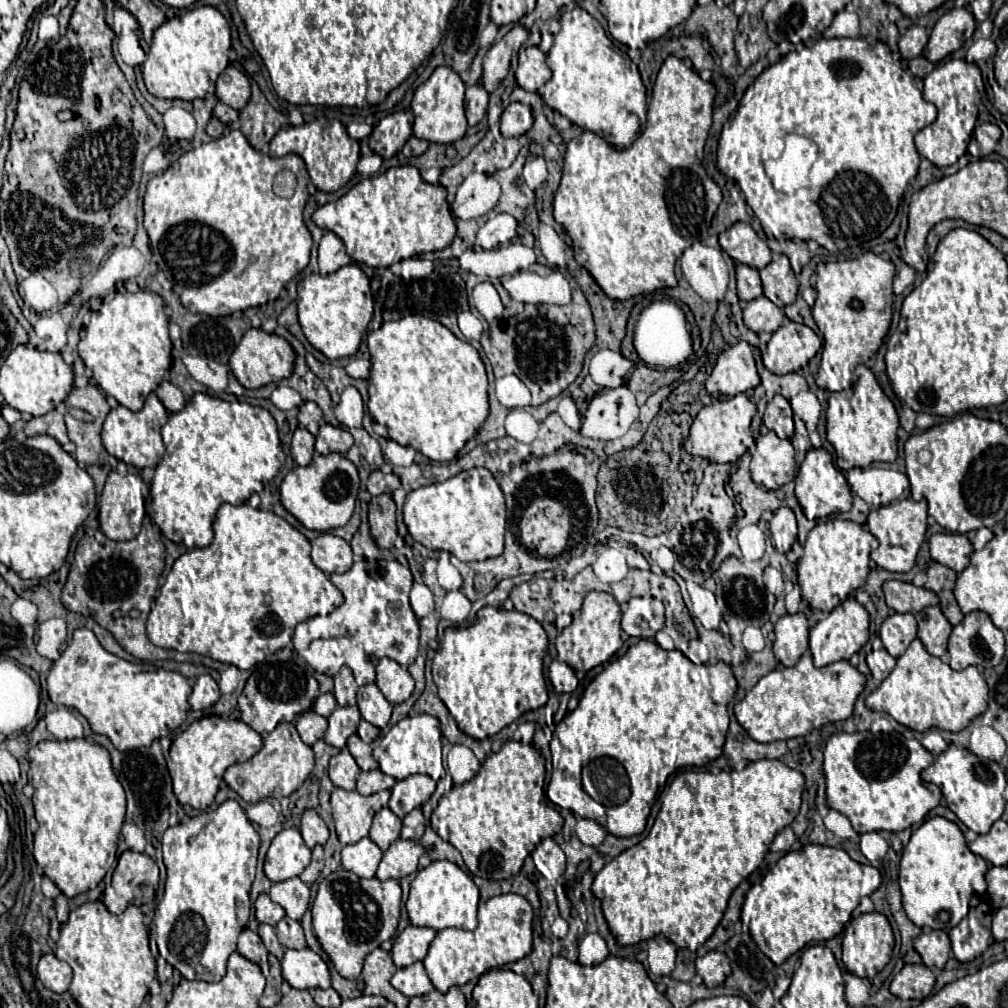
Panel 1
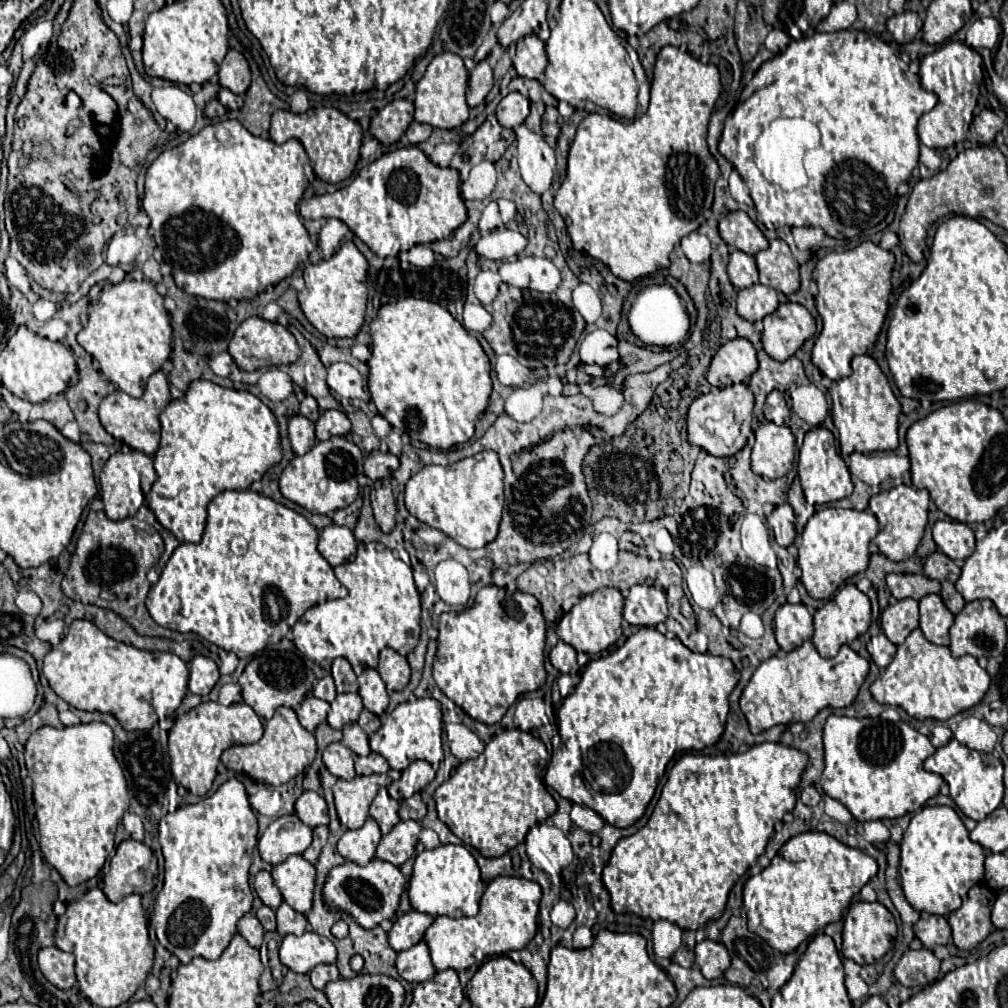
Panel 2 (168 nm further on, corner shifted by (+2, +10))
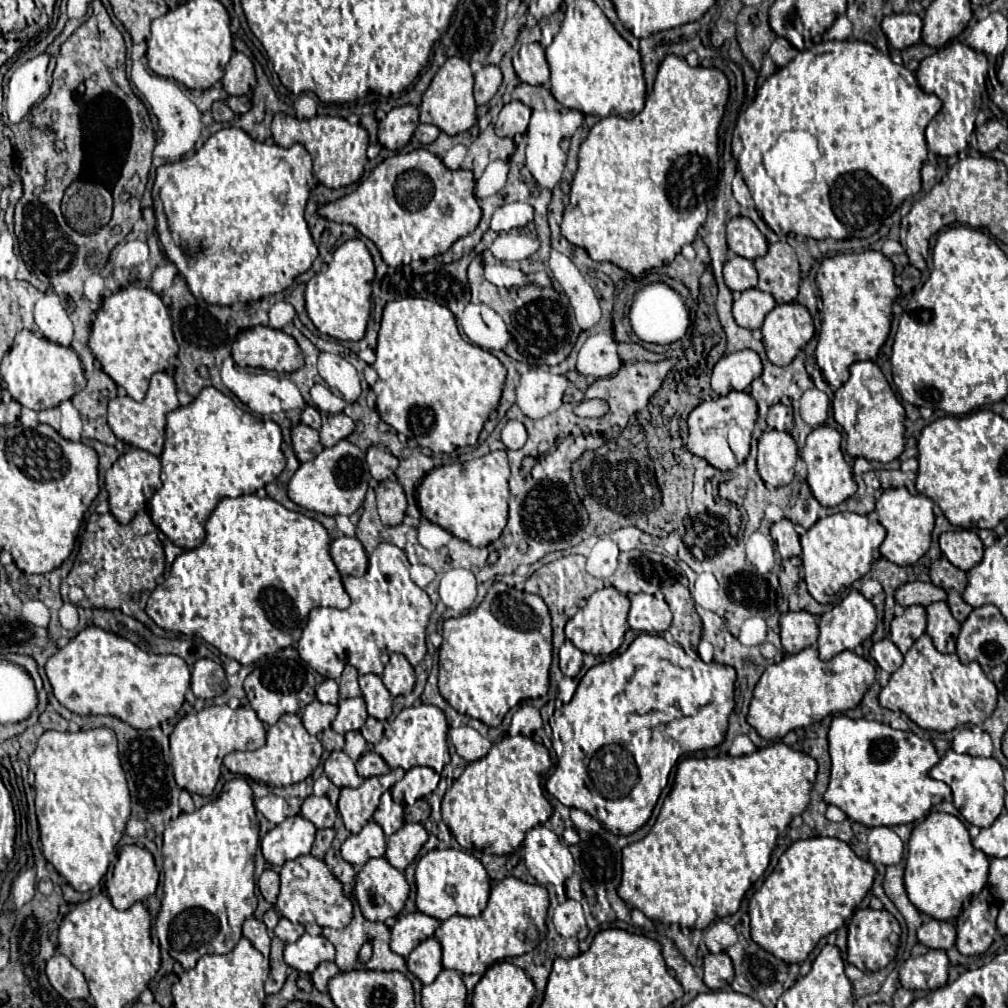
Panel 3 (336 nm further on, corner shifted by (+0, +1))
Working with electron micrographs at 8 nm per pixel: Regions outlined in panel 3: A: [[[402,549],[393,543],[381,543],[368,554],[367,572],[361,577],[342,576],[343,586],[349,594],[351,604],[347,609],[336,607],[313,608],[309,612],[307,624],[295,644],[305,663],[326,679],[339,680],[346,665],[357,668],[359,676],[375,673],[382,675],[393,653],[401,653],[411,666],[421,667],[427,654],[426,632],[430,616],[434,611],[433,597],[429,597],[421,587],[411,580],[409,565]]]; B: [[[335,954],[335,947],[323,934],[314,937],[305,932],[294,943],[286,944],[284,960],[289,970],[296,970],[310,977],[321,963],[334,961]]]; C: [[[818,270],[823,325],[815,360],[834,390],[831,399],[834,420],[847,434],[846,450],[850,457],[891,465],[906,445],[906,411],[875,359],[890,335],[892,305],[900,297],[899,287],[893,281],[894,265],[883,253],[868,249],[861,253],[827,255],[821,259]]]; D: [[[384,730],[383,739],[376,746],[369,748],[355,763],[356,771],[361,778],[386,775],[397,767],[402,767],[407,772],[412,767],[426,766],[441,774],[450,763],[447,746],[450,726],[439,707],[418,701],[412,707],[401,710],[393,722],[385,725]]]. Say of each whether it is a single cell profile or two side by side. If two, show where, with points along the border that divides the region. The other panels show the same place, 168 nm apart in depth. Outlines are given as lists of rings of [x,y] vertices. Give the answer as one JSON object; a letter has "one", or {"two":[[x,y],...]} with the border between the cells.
{"A":"one","B":"one","C":{"two":[[874,360],[865,359],[853,362],[849,367],[849,375],[846,380],[833,389]]},"D":{"two":[[371,747],[382,758],[390,769]]}}

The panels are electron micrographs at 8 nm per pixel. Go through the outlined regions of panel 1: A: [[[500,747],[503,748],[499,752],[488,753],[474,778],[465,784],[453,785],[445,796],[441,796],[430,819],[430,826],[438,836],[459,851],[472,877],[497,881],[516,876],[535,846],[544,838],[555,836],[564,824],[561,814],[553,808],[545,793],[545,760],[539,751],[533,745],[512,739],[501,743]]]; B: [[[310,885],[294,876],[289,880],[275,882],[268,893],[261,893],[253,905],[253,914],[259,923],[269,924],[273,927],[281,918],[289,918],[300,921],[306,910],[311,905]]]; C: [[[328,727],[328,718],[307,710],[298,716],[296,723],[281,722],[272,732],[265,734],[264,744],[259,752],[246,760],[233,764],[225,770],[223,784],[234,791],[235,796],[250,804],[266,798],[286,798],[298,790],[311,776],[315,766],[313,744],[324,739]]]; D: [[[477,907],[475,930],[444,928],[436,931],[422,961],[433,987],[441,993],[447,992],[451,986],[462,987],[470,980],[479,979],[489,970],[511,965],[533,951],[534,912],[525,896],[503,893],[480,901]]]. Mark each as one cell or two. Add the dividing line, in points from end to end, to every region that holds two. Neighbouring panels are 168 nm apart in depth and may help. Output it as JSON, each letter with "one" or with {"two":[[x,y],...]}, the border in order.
{"A":"one","B":{"two":[[268,893],[282,907],[286,914]]},"C":{"two":[[294,723],[298,735],[311,747]]},"D":"one"}

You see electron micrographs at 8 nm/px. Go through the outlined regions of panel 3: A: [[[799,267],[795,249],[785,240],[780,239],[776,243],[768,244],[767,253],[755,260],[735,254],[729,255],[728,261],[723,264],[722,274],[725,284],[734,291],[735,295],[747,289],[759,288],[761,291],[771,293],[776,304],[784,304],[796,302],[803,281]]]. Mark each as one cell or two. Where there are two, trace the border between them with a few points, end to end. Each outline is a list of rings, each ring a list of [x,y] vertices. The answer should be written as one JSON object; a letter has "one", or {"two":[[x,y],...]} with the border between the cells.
{"A":{"two":[[754,260],[753,266],[757,274],[757,287]]}}

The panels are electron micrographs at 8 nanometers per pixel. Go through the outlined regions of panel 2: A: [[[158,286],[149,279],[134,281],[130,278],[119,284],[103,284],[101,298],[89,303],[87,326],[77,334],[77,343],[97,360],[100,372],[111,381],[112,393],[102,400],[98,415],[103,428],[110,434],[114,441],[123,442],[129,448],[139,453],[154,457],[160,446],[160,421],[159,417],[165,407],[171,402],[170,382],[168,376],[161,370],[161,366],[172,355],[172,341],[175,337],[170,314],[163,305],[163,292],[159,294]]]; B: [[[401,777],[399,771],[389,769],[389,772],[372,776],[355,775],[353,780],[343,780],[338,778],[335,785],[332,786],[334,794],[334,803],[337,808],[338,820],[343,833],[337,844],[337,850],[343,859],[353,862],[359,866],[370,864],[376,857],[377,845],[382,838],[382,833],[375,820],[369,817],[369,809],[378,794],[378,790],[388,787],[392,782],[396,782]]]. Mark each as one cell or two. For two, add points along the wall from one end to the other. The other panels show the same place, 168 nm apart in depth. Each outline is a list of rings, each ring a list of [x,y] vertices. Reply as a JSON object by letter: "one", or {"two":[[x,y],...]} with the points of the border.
{"A":{"two":[[160,369],[147,380],[146,386],[139,397],[130,396],[121,389],[113,388]]},"B":{"two":[[368,816],[359,827],[343,831]]}}

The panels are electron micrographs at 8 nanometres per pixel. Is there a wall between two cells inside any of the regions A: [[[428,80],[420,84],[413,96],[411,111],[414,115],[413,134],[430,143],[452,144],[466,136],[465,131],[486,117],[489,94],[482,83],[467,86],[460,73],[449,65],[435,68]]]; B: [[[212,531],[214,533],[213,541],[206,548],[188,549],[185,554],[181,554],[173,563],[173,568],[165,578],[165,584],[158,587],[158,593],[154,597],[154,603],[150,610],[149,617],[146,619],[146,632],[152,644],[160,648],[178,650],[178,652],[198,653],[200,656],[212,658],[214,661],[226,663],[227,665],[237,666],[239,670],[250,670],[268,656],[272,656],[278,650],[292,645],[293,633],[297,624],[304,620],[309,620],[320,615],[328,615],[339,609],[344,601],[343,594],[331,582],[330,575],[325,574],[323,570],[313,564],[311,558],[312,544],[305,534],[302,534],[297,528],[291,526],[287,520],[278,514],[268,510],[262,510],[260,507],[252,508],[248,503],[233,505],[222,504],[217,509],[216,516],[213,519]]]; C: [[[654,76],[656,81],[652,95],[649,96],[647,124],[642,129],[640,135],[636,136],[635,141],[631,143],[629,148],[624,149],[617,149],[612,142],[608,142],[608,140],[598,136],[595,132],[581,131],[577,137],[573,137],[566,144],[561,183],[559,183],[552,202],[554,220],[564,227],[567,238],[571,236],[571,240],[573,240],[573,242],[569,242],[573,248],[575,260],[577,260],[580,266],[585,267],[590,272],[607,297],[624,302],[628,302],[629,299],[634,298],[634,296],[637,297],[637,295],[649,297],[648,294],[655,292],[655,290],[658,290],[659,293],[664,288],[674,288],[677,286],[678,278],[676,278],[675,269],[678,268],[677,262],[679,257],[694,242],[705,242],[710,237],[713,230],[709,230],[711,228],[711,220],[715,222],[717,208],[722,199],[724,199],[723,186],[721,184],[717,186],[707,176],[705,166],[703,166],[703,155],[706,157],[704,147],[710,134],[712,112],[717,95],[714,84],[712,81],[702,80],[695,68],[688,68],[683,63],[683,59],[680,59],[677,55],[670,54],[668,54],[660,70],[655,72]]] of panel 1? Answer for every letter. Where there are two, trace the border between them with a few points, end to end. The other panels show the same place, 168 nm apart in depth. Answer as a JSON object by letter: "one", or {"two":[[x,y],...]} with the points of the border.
{"A":{"two":[[467,86],[463,103],[466,122],[469,125]]},"B":"one","C":"one"}

